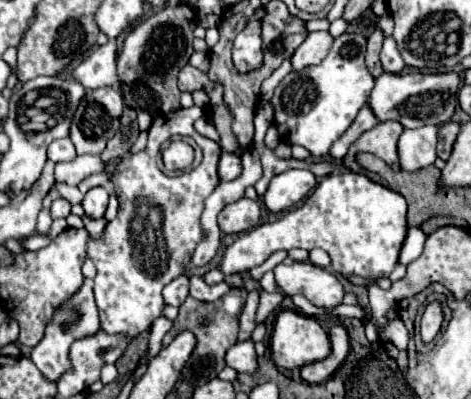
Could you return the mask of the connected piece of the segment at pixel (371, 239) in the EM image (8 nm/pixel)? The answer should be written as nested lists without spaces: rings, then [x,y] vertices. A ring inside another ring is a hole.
[[[341,172],[341,174],[329,174],[325,176],[315,192],[303,202],[303,206],[285,212],[279,220],[267,222],[261,226],[255,226],[227,246],[219,270],[223,274],[235,274],[235,272],[245,272],[251,270],[259,264],[263,264],[273,252],[277,250],[291,250],[291,248],[323,248],[329,258],[331,258],[331,268],[339,274],[357,274],[363,278],[383,278],[389,276],[397,264],[401,244],[407,234],[407,202],[401,194],[369,180],[365,174],[355,174],[355,172]]]

